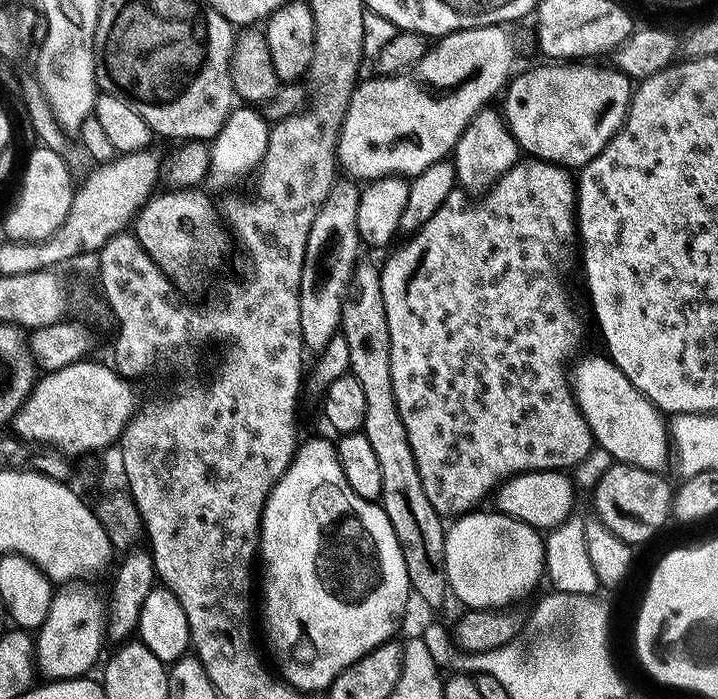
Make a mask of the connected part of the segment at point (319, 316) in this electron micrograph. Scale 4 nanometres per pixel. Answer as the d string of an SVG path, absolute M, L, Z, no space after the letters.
M338 180L333 184L330 194L315 215L306 244L306 258L303 262L302 278L299 279L299 321L302 325L305 347L314 354L319 354L332 337L339 331L341 302L347 292L348 283L358 262L358 248L362 246L357 232L359 185L352 180Z

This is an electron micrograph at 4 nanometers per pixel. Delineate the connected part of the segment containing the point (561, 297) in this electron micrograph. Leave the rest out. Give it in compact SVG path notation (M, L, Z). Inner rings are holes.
M535 158L528 162L516 163L508 172L503 173L477 199L480 200L477 204L466 191L451 192L434 218L411 233L401 248L393 247L387 253L388 261L380 268L382 302L386 302L386 322L390 326L390 378L394 382L394 398L398 402L402 426L406 426L406 438L422 478L422 487L426 489L426 498L430 498L430 506L438 510L441 518L459 518L479 509L483 505L480 503L484 496L491 497L505 480L520 473L571 470L575 464L582 463L594 449L592 431L576 404L570 383L570 365L584 340L584 328L580 325L579 314L572 309L556 277L556 255L560 252L560 244L574 236L576 186L573 177L568 177L571 175L563 167Z

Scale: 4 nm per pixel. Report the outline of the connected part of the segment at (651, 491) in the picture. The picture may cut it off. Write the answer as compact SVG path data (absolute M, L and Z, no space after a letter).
M619 462L609 465L592 494L594 514L610 531L618 534L622 542L633 546L644 544L651 536L658 535L672 516L673 485L668 485L667 478L660 472Z

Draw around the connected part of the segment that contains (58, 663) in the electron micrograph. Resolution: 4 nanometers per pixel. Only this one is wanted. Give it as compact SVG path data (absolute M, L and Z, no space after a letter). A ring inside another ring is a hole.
M84 582L77 583L75 586L64 586L64 588L53 595L48 613L44 616L44 621L34 636L36 645L36 666L41 677L49 681L54 680L75 680L85 677L87 672L96 662L100 654L100 646L104 644L106 600L99 596L89 585Z

